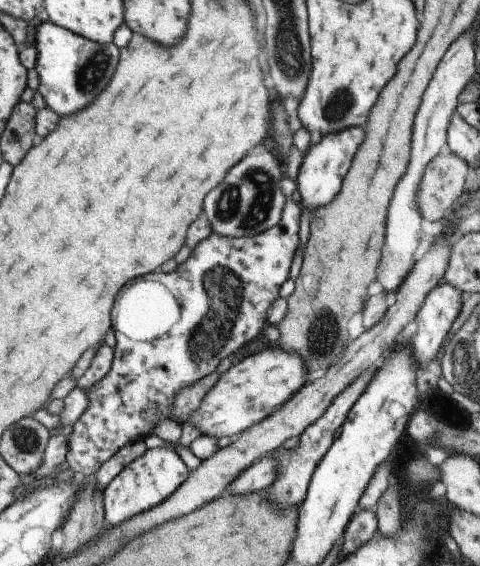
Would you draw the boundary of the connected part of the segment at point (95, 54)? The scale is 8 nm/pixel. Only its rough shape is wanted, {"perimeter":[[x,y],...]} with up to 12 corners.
{"perimeter":[[50,20],[36,26],[37,91],[58,116],[86,108],[118,60]]}

